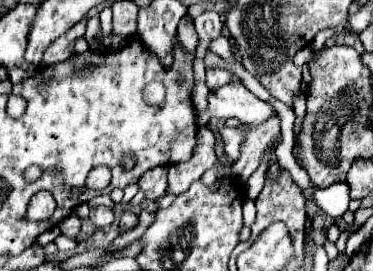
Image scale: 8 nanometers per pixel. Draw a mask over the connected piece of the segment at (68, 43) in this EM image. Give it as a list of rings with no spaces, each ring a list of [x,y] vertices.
[[[82,19],[78,25],[74,25],[70,31],[56,39],[44,52],[40,67],[48,67],[70,59],[74,55],[74,43],[84,35],[84,29],[86,29],[86,19]]]

